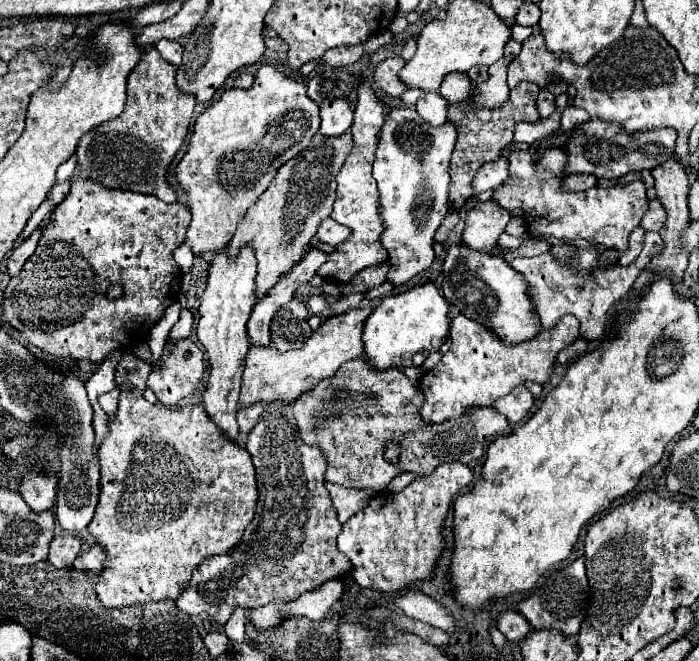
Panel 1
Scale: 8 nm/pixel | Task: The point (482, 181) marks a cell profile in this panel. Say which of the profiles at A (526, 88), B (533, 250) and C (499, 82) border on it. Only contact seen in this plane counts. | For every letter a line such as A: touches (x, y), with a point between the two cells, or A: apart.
A: touches (478, 170)
B: apart
C: apart

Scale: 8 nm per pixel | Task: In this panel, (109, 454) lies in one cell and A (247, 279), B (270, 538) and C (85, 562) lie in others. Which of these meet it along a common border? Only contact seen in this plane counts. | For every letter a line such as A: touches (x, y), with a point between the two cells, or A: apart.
A: touches (218, 426)
B: touches (244, 528)
C: touches (107, 556)

